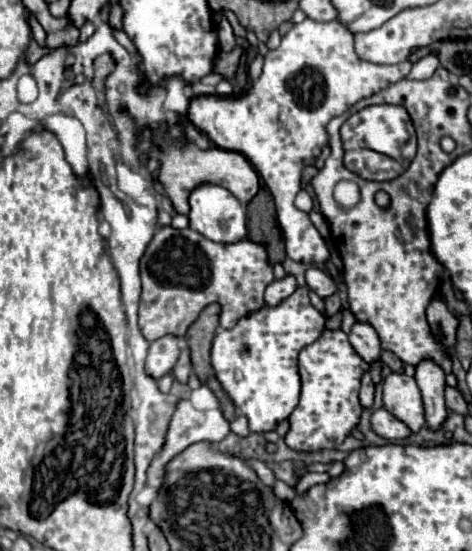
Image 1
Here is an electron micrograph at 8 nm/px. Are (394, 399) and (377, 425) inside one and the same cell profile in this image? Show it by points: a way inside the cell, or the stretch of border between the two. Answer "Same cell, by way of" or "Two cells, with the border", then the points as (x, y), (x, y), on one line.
Two cells, with the border (382, 407), (408, 425), (413, 433)

